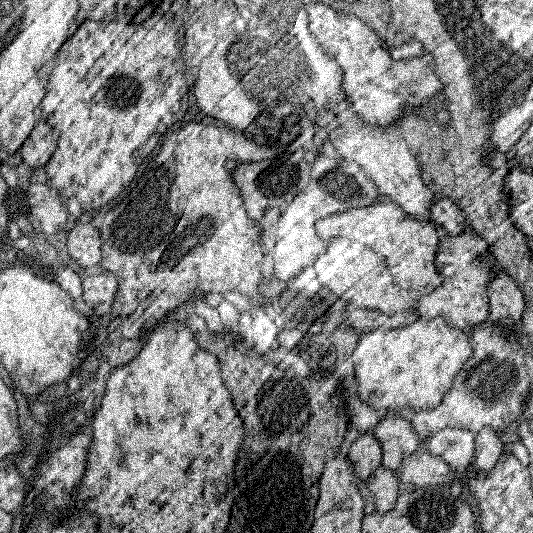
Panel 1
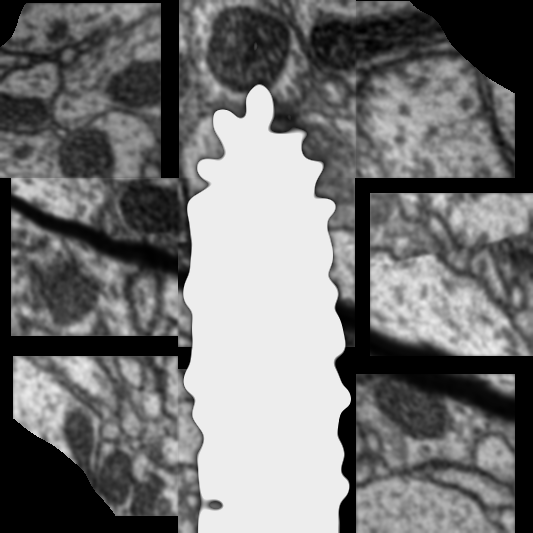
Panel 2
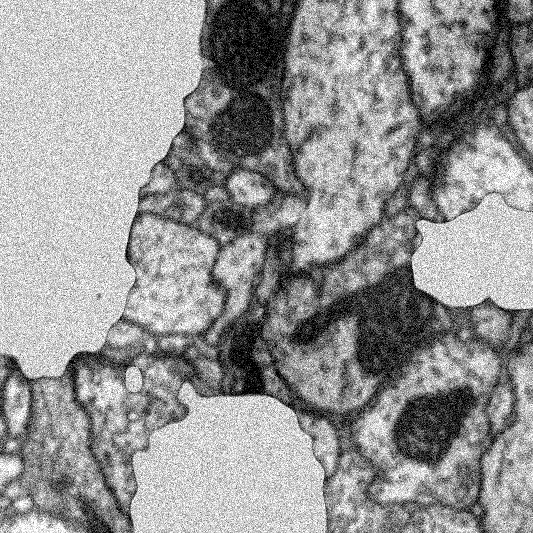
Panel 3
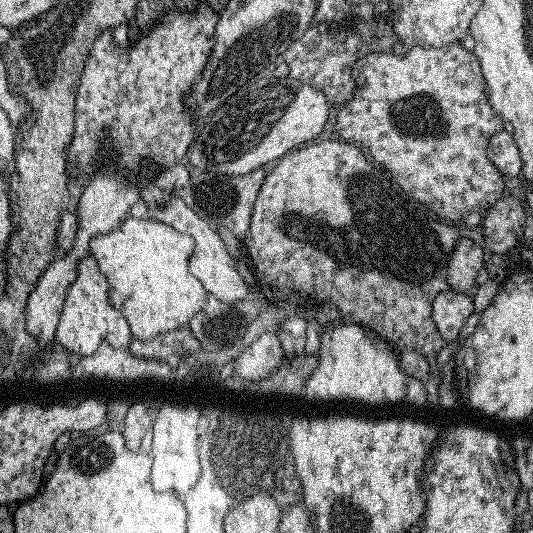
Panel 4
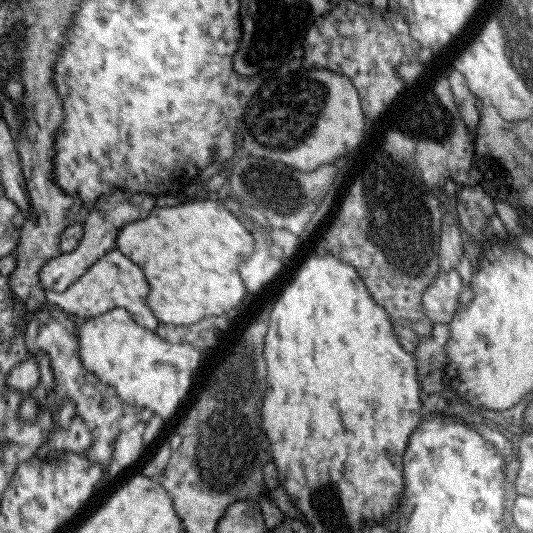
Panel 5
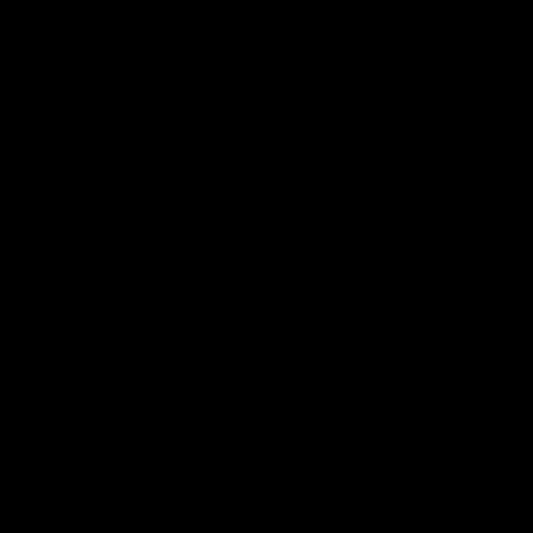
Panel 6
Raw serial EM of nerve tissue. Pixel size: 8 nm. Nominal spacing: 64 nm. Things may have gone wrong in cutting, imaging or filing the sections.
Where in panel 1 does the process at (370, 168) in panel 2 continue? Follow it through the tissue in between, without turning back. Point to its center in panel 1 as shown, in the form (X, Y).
(98, 290)

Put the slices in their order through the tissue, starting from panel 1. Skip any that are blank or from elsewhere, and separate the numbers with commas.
1, 4, 3, 5, 2

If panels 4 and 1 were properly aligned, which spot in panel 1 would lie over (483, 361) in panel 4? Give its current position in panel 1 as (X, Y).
(67, 331)

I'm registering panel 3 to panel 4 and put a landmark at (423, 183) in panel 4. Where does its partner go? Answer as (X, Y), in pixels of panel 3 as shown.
(424, 364)

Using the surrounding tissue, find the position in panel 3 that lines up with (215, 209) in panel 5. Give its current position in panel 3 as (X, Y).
(208, 329)

